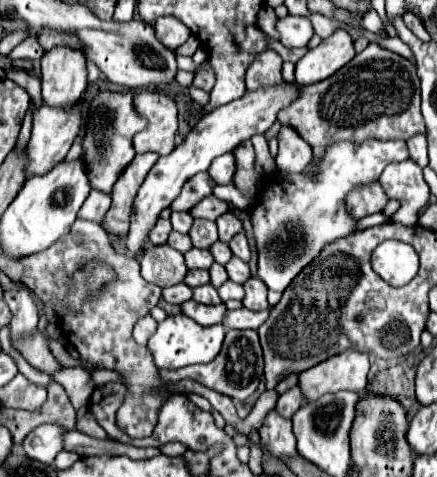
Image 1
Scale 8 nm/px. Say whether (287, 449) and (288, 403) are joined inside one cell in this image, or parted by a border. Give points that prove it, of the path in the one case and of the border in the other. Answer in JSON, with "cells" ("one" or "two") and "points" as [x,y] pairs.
{"cells":"two","points":[[275,409],[283,418],[292,419]]}

